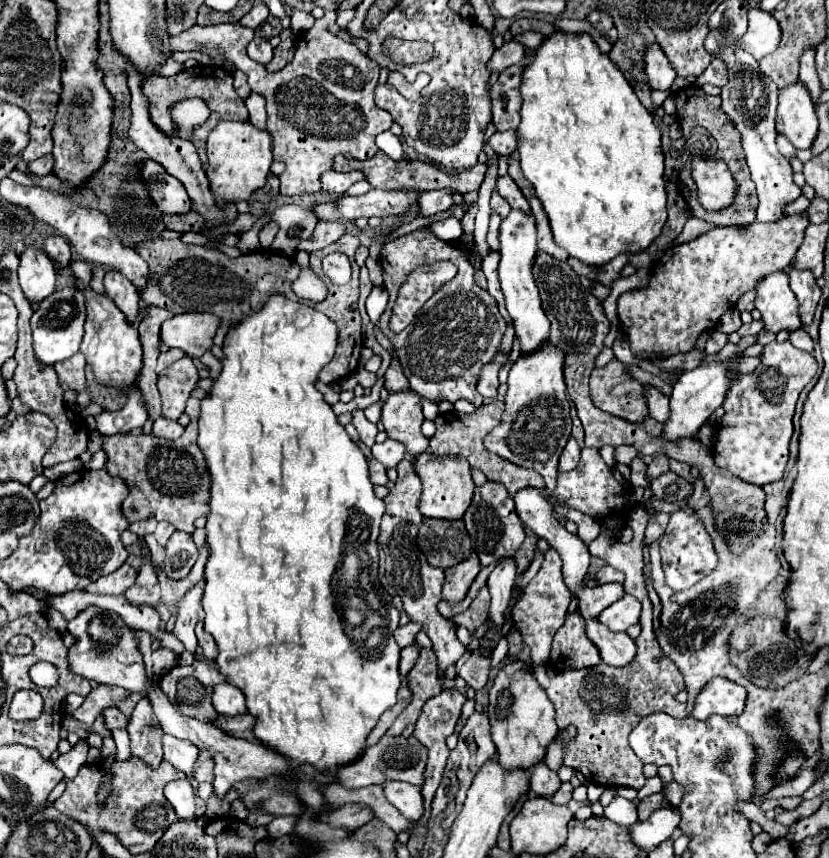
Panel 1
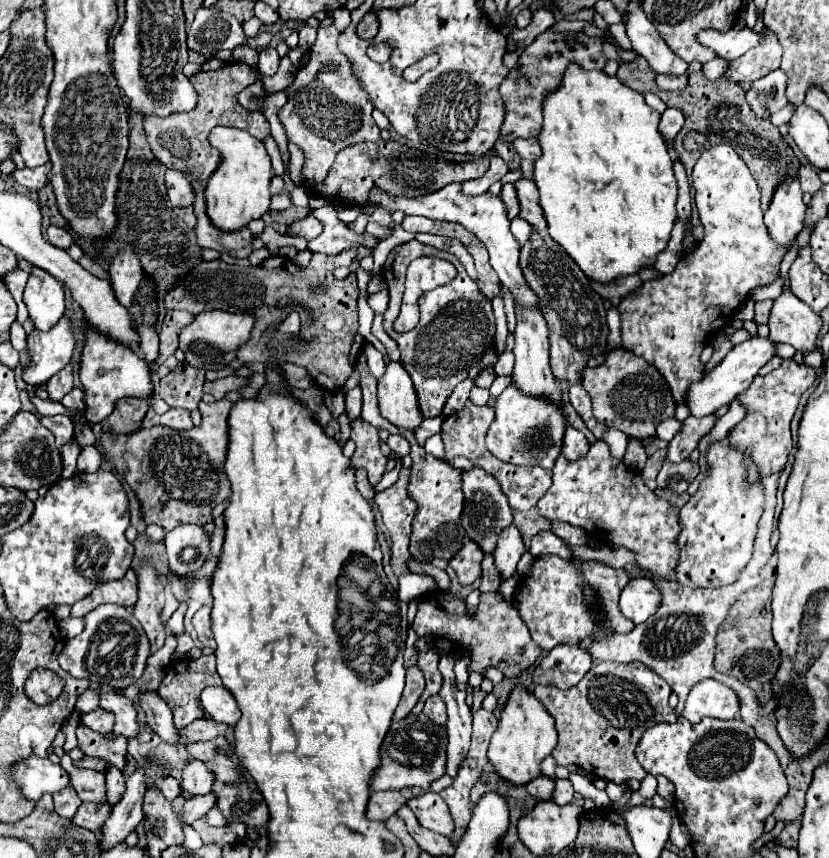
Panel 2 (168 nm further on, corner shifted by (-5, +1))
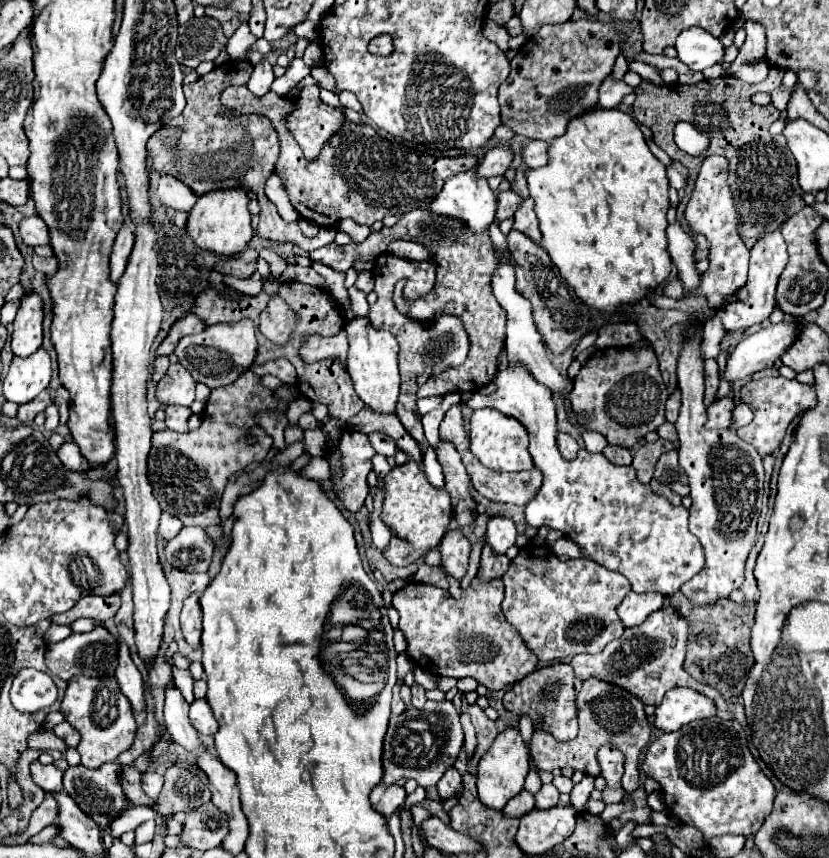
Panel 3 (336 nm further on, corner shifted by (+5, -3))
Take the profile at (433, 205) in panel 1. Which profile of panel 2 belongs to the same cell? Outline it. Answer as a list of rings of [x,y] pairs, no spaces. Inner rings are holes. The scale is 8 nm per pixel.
[[[492,156],[490,158],[490,168],[486,170],[486,174],[478,180],[468,180],[464,182],[464,194],[474,194],[474,190],[488,190],[494,182],[498,182],[504,174],[508,172],[508,164],[500,158],[500,156]]]

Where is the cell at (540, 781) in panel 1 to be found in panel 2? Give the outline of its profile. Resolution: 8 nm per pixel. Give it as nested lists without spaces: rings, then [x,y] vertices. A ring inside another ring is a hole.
[[[518,686],[512,690],[508,704],[502,710],[498,728],[490,740],[488,746],[488,762],[494,766],[496,774],[512,784],[512,786],[524,786],[536,800],[550,800],[554,780],[548,780],[546,776],[540,776],[540,764],[542,760],[552,752],[556,746],[556,728],[554,720],[544,712],[542,704],[532,696],[524,686]],[[536,778],[536,780],[534,780]],[[532,780],[532,782],[530,782]]]

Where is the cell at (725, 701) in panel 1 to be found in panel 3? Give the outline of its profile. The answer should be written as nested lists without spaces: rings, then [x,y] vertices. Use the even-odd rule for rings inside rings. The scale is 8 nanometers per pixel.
[[[672,688],[666,692],[662,704],[656,706],[654,726],[664,732],[674,732],[684,724],[712,716],[716,716],[716,706],[708,696],[702,696],[692,688]]]

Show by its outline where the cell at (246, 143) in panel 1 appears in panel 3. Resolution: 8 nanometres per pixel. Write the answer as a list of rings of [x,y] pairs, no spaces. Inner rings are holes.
[[[228,188],[218,192],[206,192],[198,196],[198,202],[190,210],[190,218],[186,224],[188,234],[192,236],[198,248],[210,250],[218,256],[234,256],[248,248],[248,242],[254,236],[250,226],[250,212],[248,212],[248,192],[244,188]]]

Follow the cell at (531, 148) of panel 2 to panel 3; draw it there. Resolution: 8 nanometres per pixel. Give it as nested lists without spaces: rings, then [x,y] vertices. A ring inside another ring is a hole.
[[[532,140],[528,146],[524,146],[522,150],[522,160],[528,168],[540,168],[548,162],[548,142],[542,140]]]

